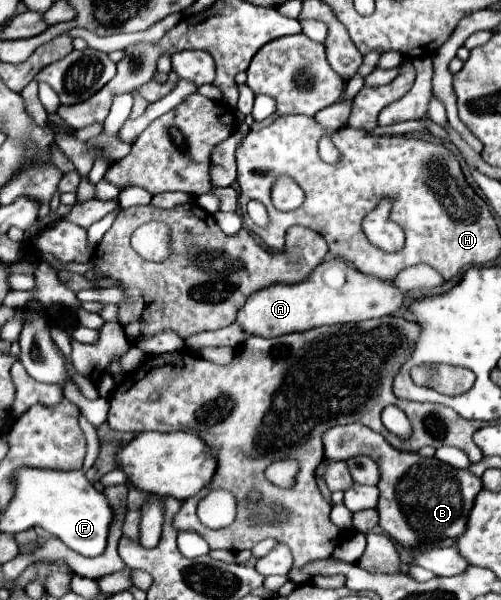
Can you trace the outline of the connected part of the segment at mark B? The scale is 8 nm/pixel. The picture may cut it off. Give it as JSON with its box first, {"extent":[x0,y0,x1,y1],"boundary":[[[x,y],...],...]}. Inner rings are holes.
{"extent":[323,424,481,546],"boundary":[[[345,424],[329,428],[323,434],[323,452],[329,460],[347,460],[365,454],[377,460],[381,468],[379,486],[379,526],[403,546],[433,542],[465,532],[465,520],[475,496],[481,492],[481,478],[469,470],[457,470],[437,458],[421,458],[419,452],[393,448],[381,434],[363,424]]]}

